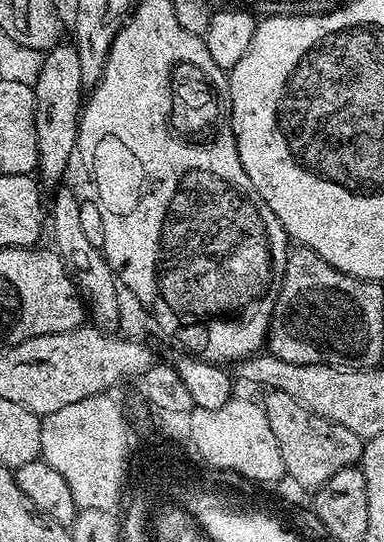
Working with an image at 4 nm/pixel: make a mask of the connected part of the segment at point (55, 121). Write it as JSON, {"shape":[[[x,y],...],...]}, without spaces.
{"shape":[[[74,44],[65,45],[55,45],[42,55],[43,63],[39,66],[39,75],[33,78],[39,153],[37,174],[44,183],[55,182],[66,172],[67,161],[70,160],[71,153],[76,153],[79,145],[79,116],[85,105],[85,87],[81,80],[77,48]]]}

